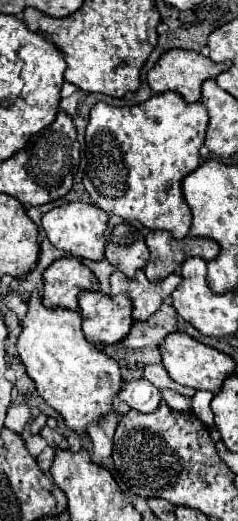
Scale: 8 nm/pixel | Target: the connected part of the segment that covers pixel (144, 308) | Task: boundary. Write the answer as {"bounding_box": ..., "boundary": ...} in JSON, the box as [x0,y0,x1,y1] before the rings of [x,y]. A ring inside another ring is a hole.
{"bounding_box":[111,270,183,320],"boundary":[[[117,270],[111,274],[111,294],[115,296],[117,290],[129,294],[133,300],[135,320],[147,320],[161,308],[165,296],[169,296],[181,280],[183,278],[179,274],[171,274],[165,280],[153,284],[147,280],[143,270],[139,270],[135,278],[125,278],[125,274]]]}

